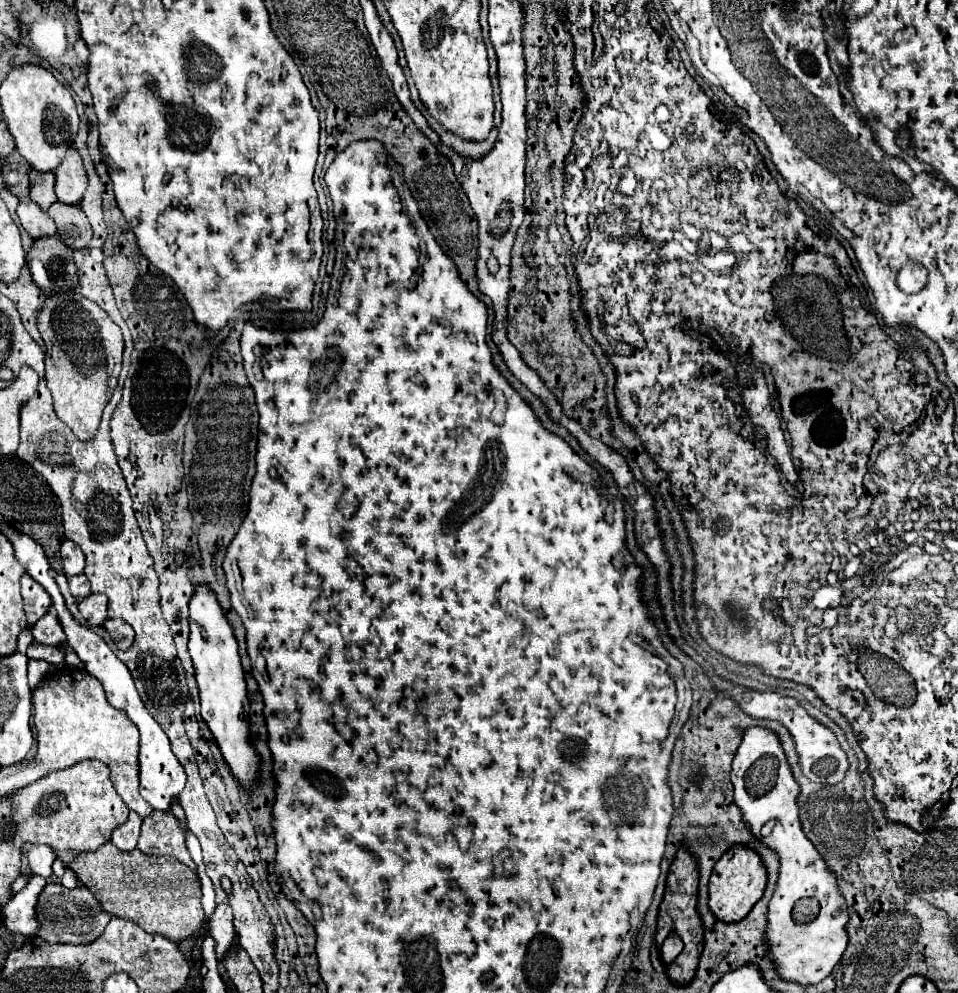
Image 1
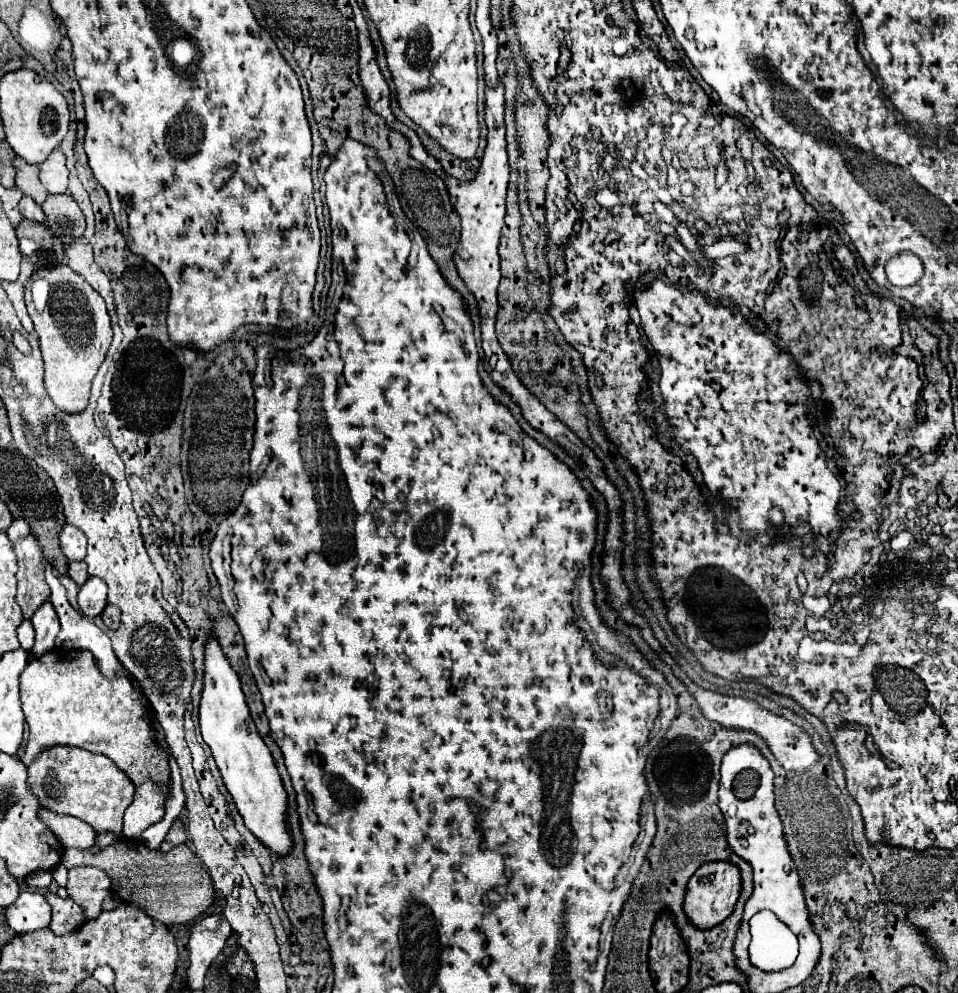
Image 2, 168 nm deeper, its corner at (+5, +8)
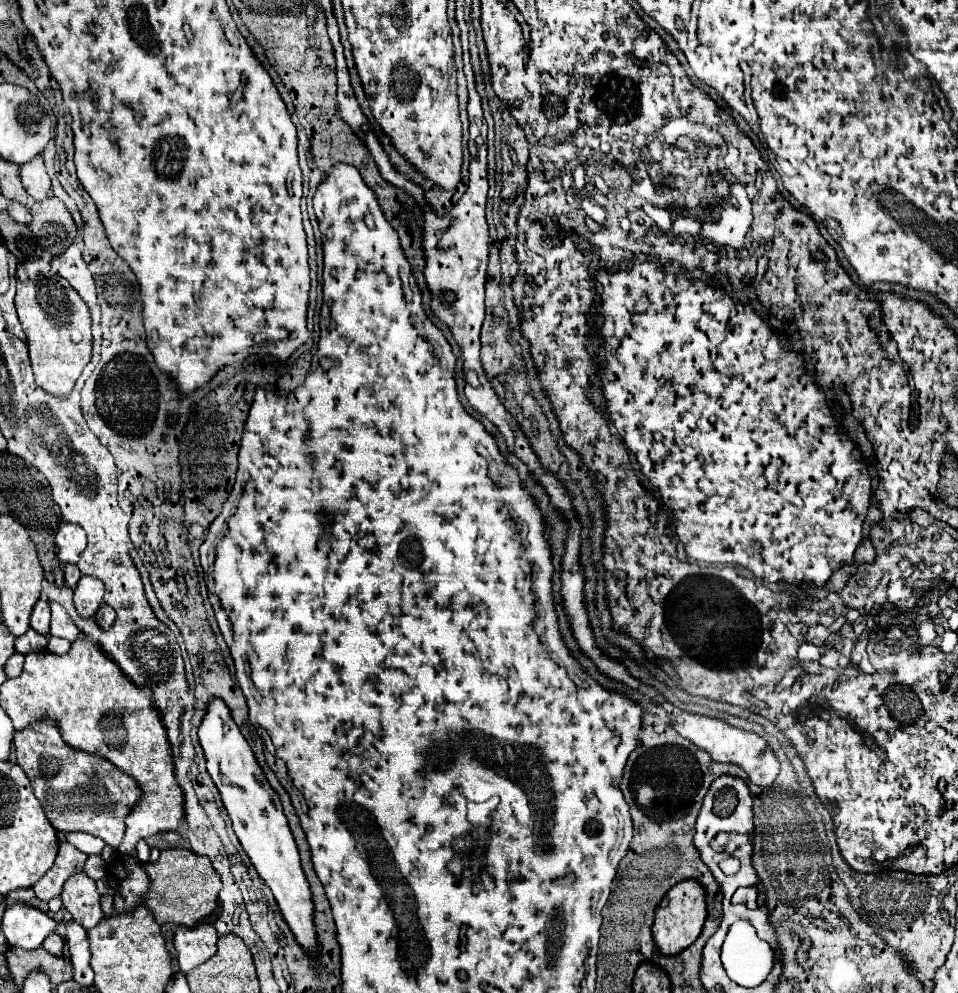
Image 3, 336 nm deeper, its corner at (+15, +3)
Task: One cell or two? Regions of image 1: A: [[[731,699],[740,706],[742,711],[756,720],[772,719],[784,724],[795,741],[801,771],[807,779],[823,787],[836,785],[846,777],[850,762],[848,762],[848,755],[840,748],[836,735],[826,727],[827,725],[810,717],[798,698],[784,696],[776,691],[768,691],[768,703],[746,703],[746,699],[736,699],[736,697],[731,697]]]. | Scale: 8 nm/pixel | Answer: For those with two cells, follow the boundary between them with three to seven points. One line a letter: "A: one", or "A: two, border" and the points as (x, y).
A: one

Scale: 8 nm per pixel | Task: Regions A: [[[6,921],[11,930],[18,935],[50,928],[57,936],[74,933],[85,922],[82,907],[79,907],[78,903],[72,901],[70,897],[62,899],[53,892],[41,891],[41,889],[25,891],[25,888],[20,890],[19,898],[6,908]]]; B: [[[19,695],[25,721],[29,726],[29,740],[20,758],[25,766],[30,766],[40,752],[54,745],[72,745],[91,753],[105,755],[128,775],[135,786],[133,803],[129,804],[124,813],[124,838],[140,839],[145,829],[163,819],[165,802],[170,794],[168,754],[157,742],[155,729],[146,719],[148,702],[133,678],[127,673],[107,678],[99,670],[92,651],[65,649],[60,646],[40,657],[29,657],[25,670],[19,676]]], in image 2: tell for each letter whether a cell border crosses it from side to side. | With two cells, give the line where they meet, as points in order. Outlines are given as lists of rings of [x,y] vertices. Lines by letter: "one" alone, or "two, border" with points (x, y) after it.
A: two, border (41, 891), (51, 909), (49, 927)
B: one

